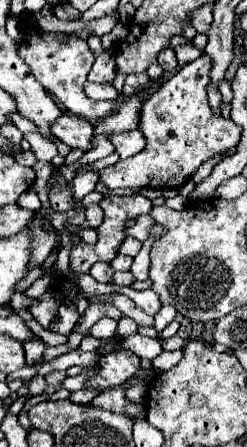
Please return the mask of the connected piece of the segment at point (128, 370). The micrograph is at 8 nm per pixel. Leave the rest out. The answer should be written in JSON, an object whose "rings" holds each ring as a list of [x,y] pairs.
{"rings":[[[115,351],[99,359],[99,375],[95,375],[91,381],[87,381],[85,387],[93,387],[99,391],[105,391],[109,387],[125,383],[137,369],[141,359],[129,351]]]}

